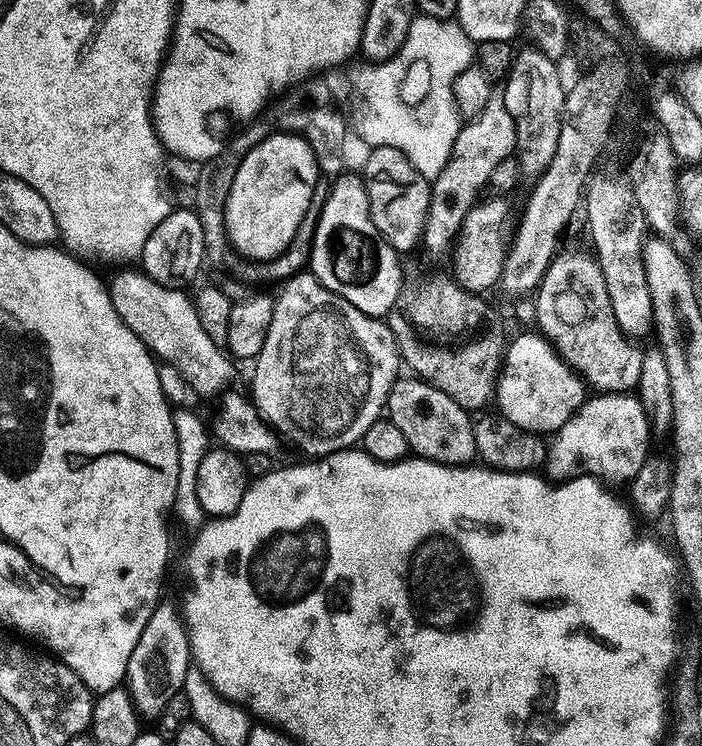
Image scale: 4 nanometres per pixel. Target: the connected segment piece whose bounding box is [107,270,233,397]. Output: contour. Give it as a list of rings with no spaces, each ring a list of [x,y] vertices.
[[[140,270],[118,273],[112,284],[110,280],[107,290],[114,310],[118,310],[118,318],[122,318],[122,322],[126,322],[126,326],[130,326],[130,330],[138,334],[153,357],[159,358],[163,363],[173,364],[178,374],[186,378],[186,382],[196,393],[204,397],[216,390],[223,391],[231,385],[228,383],[232,380],[233,361],[229,353],[210,342],[210,334],[202,330],[193,297],[187,296],[187,291],[159,285]]]

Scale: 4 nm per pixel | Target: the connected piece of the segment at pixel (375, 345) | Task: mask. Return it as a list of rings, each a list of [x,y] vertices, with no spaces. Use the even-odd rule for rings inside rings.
[[[305,270],[297,272],[295,276],[289,276],[287,280],[283,281],[281,288],[284,289],[278,294],[275,293],[274,296],[276,301],[274,318],[270,318],[270,330],[266,334],[266,342],[262,342],[262,350],[254,361],[256,369],[252,372],[250,399],[259,410],[260,417],[268,423],[268,427],[279,433],[281,437],[284,435],[290,443],[297,444],[308,455],[305,457],[319,458],[329,456],[331,452],[343,452],[351,449],[353,446],[359,445],[362,434],[366,434],[366,430],[370,427],[370,422],[381,419],[392,384],[401,375],[402,361],[398,346],[395,344],[394,334],[391,333],[383,319],[362,314],[362,310],[358,310],[358,306],[350,306],[350,302],[346,302],[346,298],[326,290],[326,286],[318,283],[311,271]]]

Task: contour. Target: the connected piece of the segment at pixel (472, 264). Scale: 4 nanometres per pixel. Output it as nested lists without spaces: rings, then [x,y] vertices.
[[[490,196],[484,202],[479,201],[468,211],[464,225],[460,227],[460,235],[454,246],[454,280],[467,292],[484,294],[487,288],[495,289],[499,285],[503,262],[510,245],[510,233],[514,228],[512,208],[507,200],[509,199],[504,196]]]

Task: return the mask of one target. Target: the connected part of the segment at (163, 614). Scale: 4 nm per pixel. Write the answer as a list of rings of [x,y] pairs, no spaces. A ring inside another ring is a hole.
[[[161,599],[154,614],[150,614],[150,622],[146,622],[142,630],[142,638],[138,638],[138,646],[134,646],[134,654],[130,654],[126,687],[132,695],[132,701],[141,717],[158,718],[162,710],[166,710],[166,702],[174,698],[174,694],[184,691],[186,674],[193,663],[192,645],[188,642],[188,626],[179,607]]]

